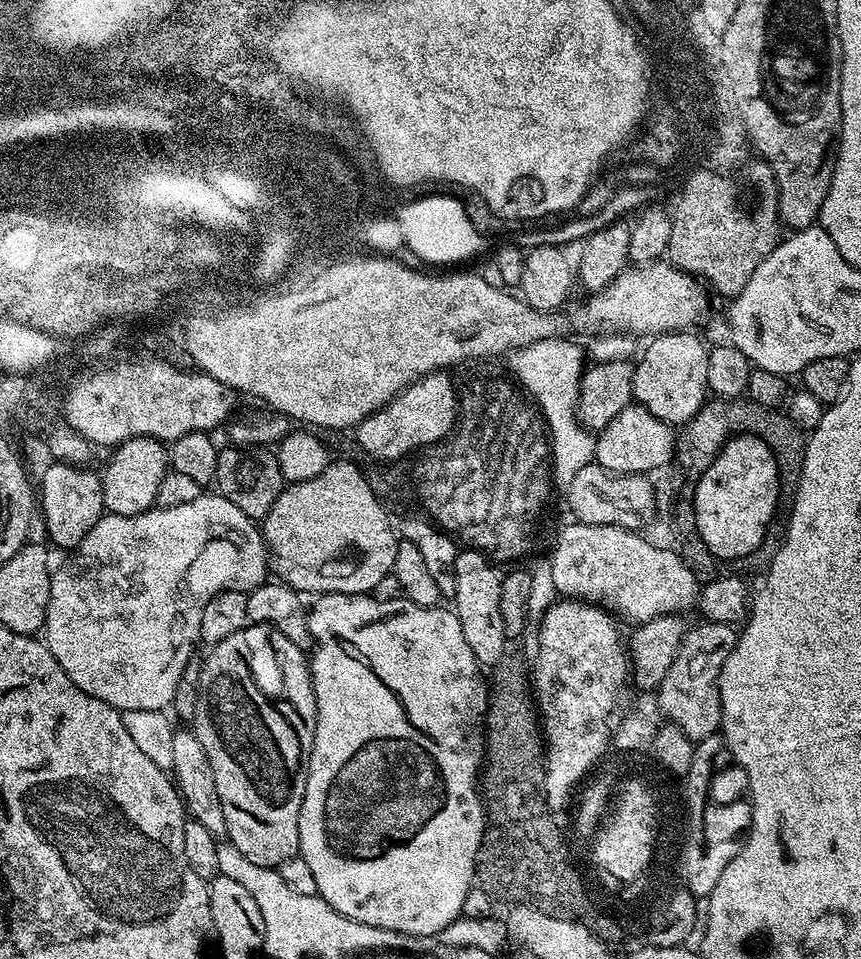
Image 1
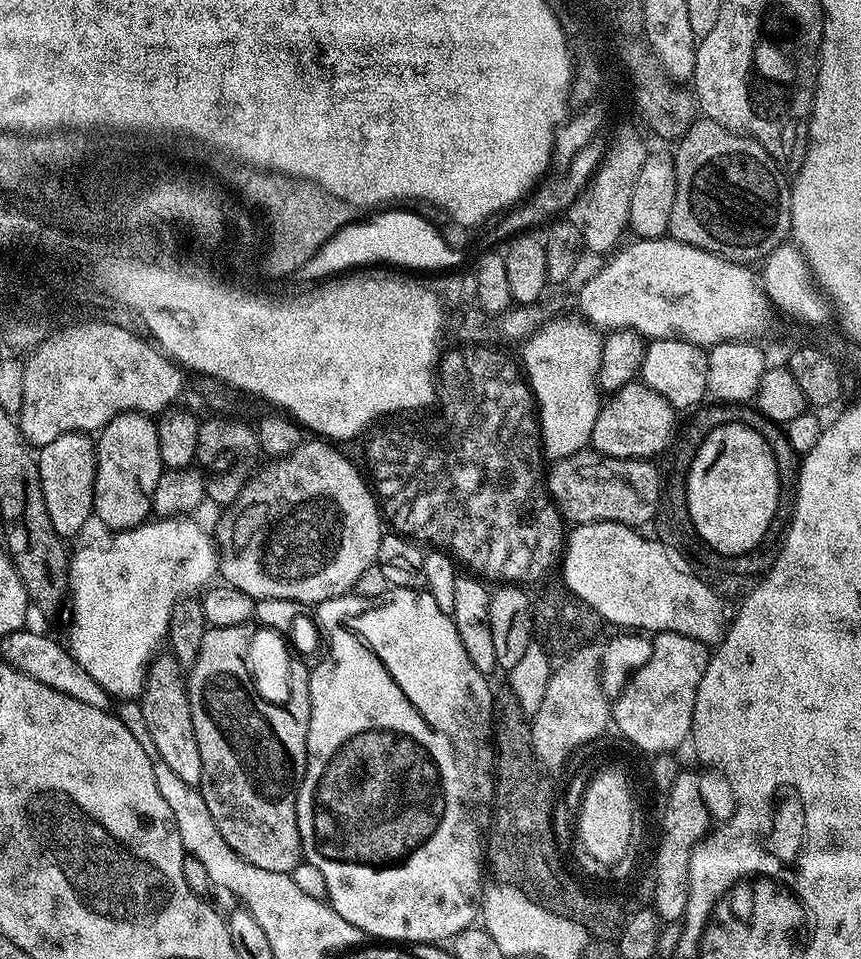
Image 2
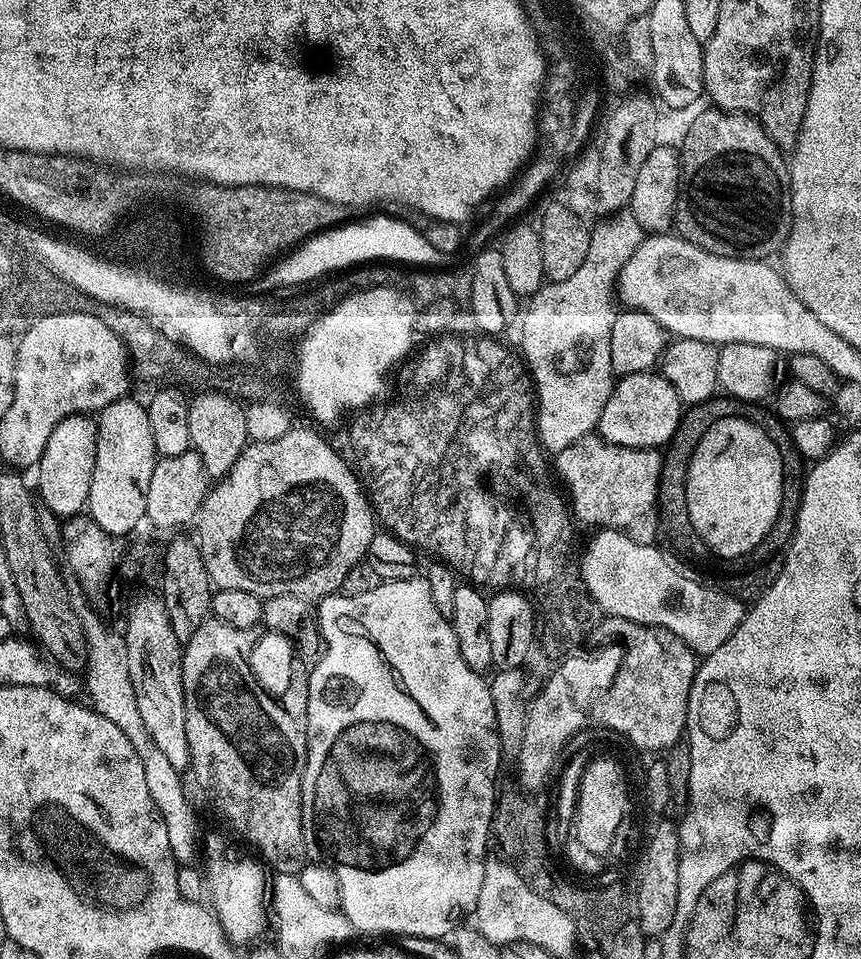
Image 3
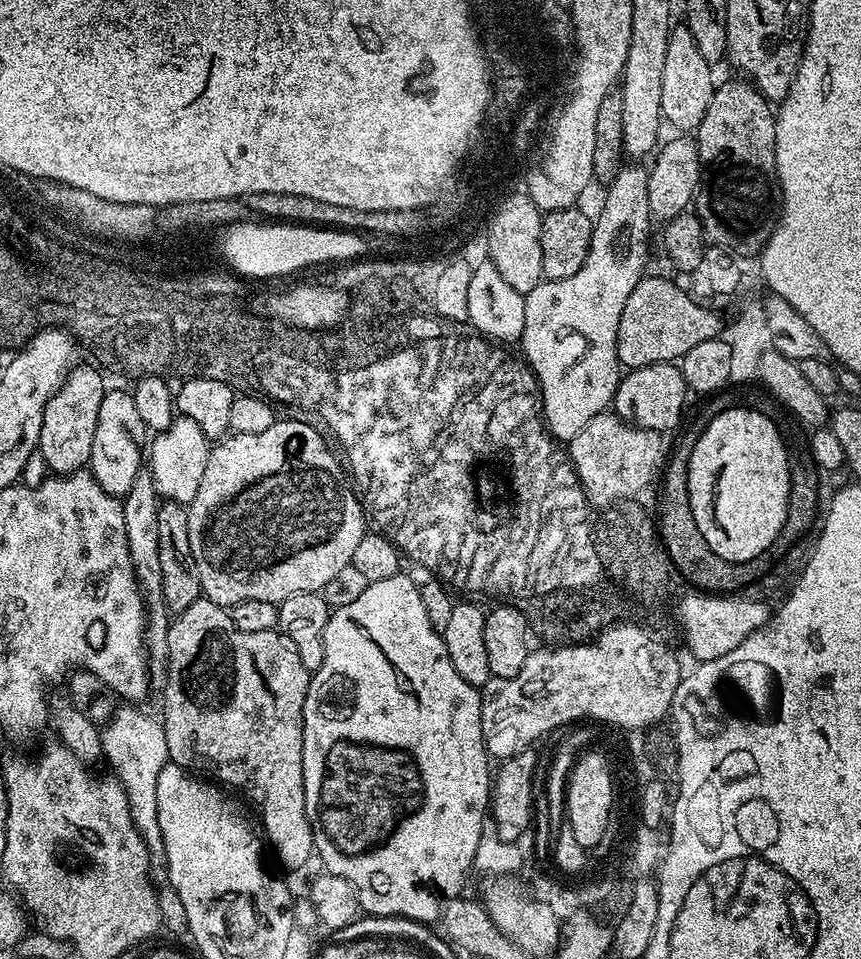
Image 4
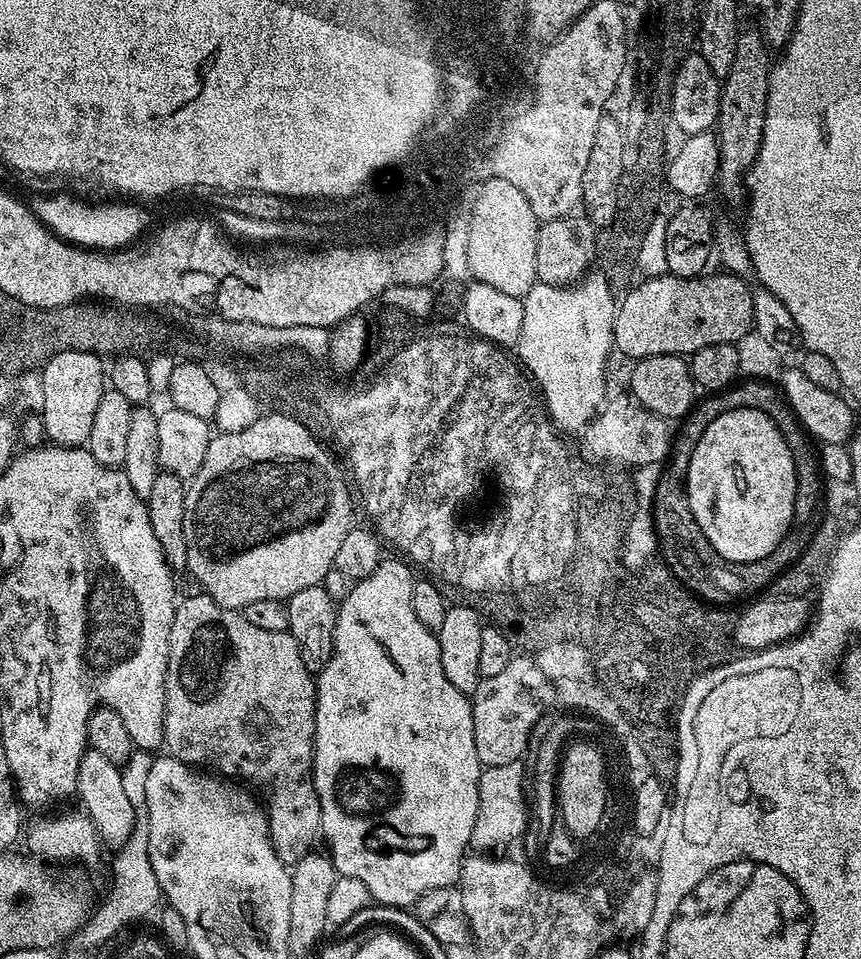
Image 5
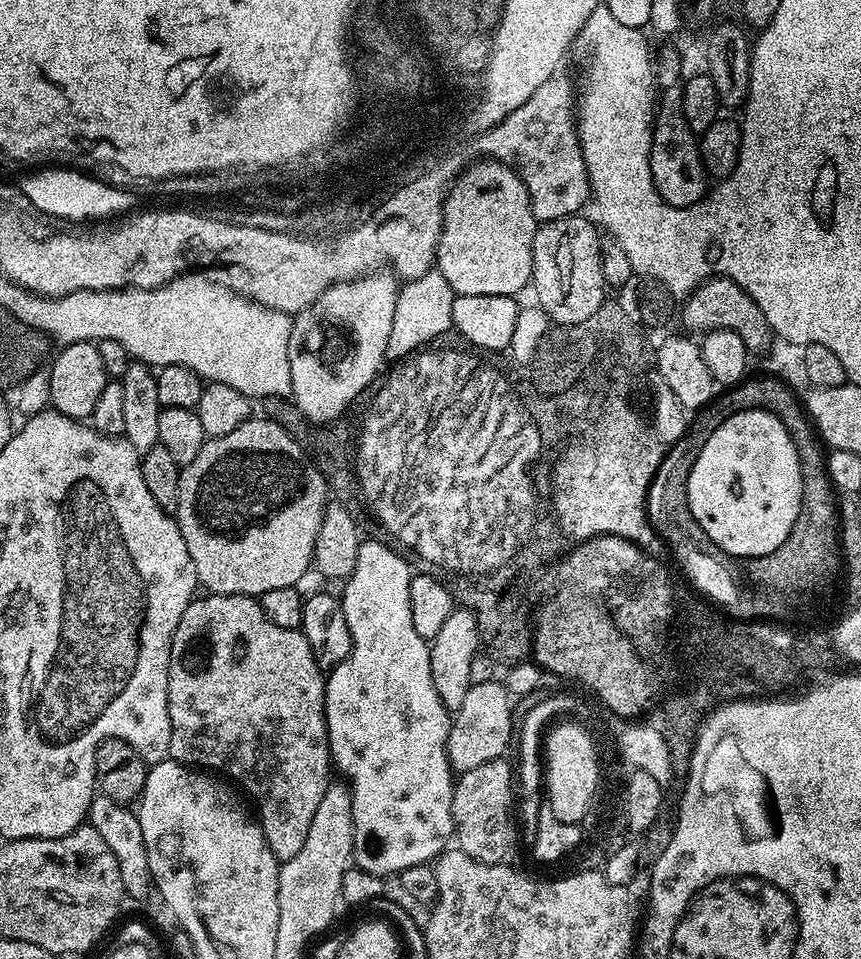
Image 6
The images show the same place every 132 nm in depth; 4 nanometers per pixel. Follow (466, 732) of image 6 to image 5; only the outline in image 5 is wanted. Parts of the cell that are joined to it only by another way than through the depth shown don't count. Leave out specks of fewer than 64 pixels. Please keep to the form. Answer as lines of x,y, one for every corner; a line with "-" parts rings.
564,652
546,653
542,659
528,656
511,659
501,673
481,677
470,699
475,750
481,765
493,768
521,759
542,714
564,703

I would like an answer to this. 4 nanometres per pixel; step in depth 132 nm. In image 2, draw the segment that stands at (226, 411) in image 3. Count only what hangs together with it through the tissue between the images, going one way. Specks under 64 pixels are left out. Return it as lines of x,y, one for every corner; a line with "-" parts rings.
210,418
204,420
198,430
196,460
206,473
206,496
216,504
230,506
240,497
257,471
256,459
261,459
260,443
251,427
239,424
236,418

